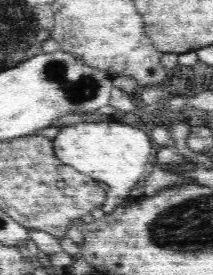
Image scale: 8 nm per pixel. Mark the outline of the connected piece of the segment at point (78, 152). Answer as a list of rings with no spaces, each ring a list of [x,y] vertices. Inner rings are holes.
[[[114,119],[64,126],[52,142],[54,154],[62,163],[93,177],[98,182],[103,181],[110,185],[102,208],[108,215],[124,203],[132,187],[140,181],[144,167],[152,161],[150,139],[151,135],[147,128],[133,127]]]

